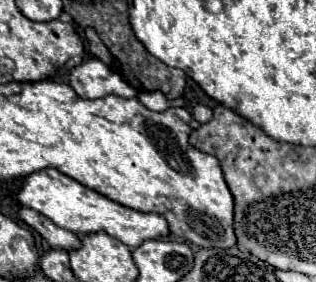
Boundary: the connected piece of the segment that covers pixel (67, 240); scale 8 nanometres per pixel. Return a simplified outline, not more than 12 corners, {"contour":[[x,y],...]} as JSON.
{"contour":[[31,208],[19,218],[35,228],[53,248],[81,248],[77,234],[55,226]]}

